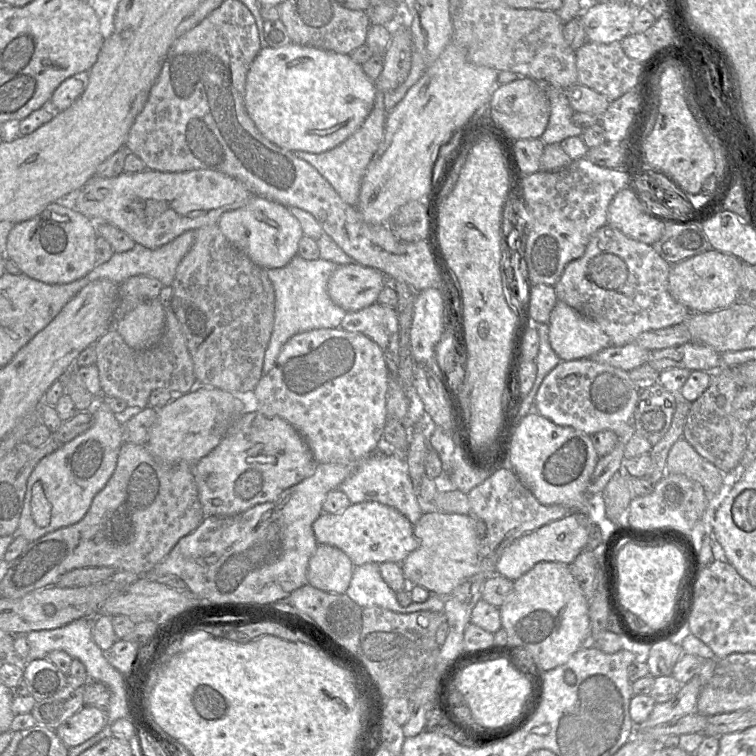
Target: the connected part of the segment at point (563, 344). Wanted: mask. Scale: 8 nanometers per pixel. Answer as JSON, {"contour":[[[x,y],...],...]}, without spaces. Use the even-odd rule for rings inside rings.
{"contour":[[[557,301],[548,323],[549,342],[562,361],[590,358],[611,346],[611,341],[598,323]]]}

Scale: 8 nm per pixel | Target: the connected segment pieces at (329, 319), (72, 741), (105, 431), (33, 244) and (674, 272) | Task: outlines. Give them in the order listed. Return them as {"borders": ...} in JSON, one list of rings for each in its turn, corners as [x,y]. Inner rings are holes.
{"borders":[[[[295,255],[285,266],[280,268],[266,269],[267,275],[273,285],[275,292],[274,307],[274,326],[270,341],[265,351],[262,376],[266,375],[274,366],[275,361],[283,347],[283,345],[293,336],[315,329],[322,328],[338,328],[344,318],[346,311],[336,305],[328,294],[328,280],[333,272],[340,265],[324,260],[322,258],[316,260],[306,260],[299,255]]],[[[83,706],[56,728],[56,733],[68,747],[78,746],[99,733],[107,724],[105,708]]],[[[99,396],[95,399],[94,407],[89,411],[93,414],[93,425],[42,458],[27,480],[17,534],[22,535],[29,542],[79,522],[89,510],[95,495],[105,487],[116,468],[118,454],[124,443],[123,426]],[[36,482],[41,482],[45,496],[51,504],[50,522],[45,527],[39,527],[31,513],[32,488]]],[[[55,202],[31,220],[15,224],[6,246],[10,258],[28,277],[46,284],[68,284],[77,281],[96,266],[96,225],[74,209]]],[[[714,249],[672,264],[668,283],[672,297],[691,313],[709,313],[738,301],[738,270],[741,261],[733,255]]]]}

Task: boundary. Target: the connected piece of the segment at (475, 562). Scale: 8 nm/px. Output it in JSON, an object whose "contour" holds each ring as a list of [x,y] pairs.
{"contour":[[[425,511],[414,525],[418,547],[401,563],[409,585],[419,585],[431,594],[449,596],[456,587],[479,571],[482,523],[472,514]]]}

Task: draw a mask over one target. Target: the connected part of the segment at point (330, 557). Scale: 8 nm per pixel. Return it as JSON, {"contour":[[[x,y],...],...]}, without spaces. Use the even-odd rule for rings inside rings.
{"contour":[[[318,544],[308,564],[308,584],[331,594],[344,594],[354,567],[348,555],[339,548]]]}

